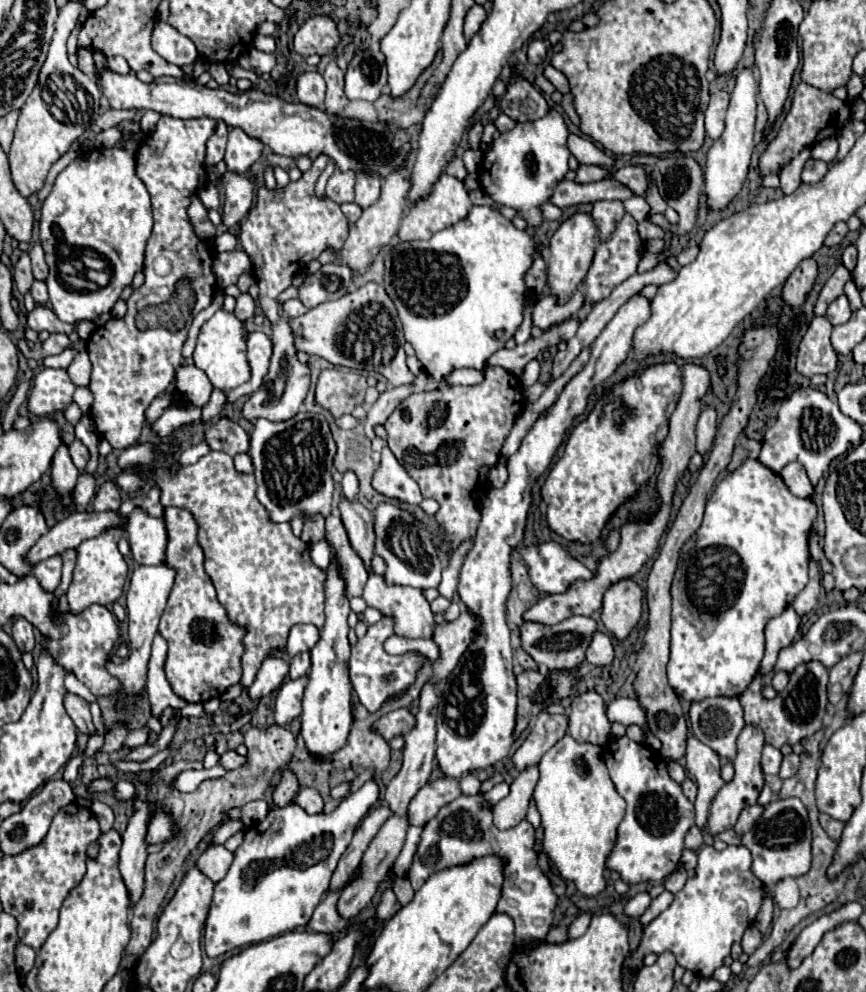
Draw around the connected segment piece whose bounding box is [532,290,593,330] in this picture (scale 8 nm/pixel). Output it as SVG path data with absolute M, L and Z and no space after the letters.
M578 290L564 304L560 304L558 298L554 298L554 296L542 296L534 304L532 322L534 322L534 326L548 330L550 326L556 326L556 324L570 320L570 318L577 317L582 321L589 314L592 306L593 303L583 306L583 296Z

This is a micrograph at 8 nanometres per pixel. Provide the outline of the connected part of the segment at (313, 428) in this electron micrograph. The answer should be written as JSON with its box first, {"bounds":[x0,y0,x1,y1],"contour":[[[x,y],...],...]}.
{"bounds":[250,412,336,522],"contour":[[[298,412],[284,422],[270,422],[258,418],[250,434],[250,458],[256,476],[256,498],[268,510],[272,522],[292,522],[298,514],[306,520],[314,516],[328,516],[334,494],[334,456],[336,442],[328,420],[318,412]]]}

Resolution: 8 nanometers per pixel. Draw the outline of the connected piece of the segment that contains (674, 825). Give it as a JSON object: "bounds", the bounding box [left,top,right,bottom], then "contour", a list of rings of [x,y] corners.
{"bounds":[602,736,694,884],"contour":[[[626,736],[612,738],[602,758],[608,766],[616,792],[626,800],[626,816],[618,826],[618,840],[608,868],[616,870],[628,884],[642,880],[664,880],[678,868],[684,848],[684,836],[694,824],[694,804],[684,796],[678,782],[668,774],[666,760],[644,744],[638,744]]]}

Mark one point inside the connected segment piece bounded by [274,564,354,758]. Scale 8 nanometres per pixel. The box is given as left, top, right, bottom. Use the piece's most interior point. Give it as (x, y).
(326, 711)

